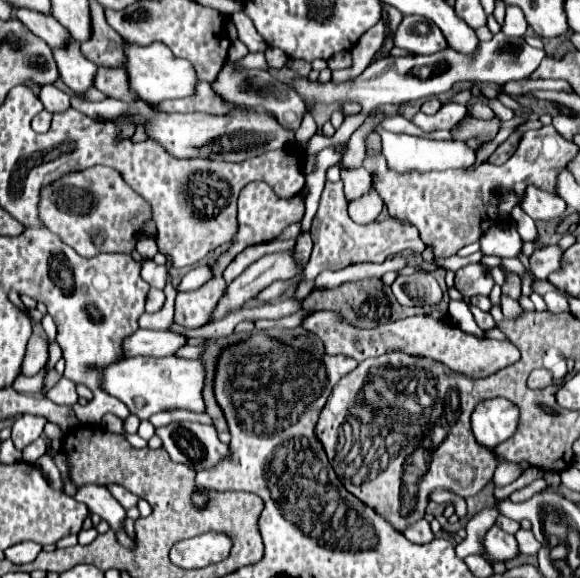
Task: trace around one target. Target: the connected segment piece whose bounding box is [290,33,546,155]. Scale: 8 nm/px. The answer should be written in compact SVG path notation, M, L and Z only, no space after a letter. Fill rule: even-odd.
M496 33L490 41L480 43L478 51L472 57L466 57L462 53L456 53L454 49L446 49L434 55L414 55L414 57L384 57L374 63L370 63L358 77L342 81L342 83L320 83L320 81L310 81L296 77L290 81L294 91L298 95L306 97L308 103L340 103L344 105L346 101L358 103L362 111L357 115L357 122L343 122L332 137L321 134L314 134L308 141L307 155L316 155L318 151L340 143L346 143L350 135L362 125L368 113L376 109L378 105L402 105L408 101L416 99L426 99L430 95L440 95L448 93L450 87L456 81L472 81L472 83L498 83L504 85L508 81L524 79L528 77L540 61L546 57L544 49L534 49L530 47L522 37L506 37L504 33Z

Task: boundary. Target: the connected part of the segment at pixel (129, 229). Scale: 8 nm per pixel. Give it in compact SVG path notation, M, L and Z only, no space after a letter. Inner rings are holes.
M98 165L62 175L54 183L42 187L38 217L46 229L78 251L78 255L94 257L104 251L130 253L136 245L136 231L151 219L151 207L124 183L118 171Z

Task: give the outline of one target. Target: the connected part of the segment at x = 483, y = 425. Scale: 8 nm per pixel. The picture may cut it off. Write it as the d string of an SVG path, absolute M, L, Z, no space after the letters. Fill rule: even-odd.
M496 397L480 403L472 413L472 431L480 445L496 447L510 439L518 427L518 407Z

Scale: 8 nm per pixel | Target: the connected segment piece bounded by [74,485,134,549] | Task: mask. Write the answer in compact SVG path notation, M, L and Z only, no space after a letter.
M86 485L86 487L80 487L76 491L76 501L84 503L92 513L100 515L108 525L110 529L116 533L116 539L118 543L122 543L122 547L128 547L132 549L134 543L132 539L126 535L124 531L124 521L126 521L126 511L124 507L112 497L112 493L106 489L106 487L100 487L100 485Z

